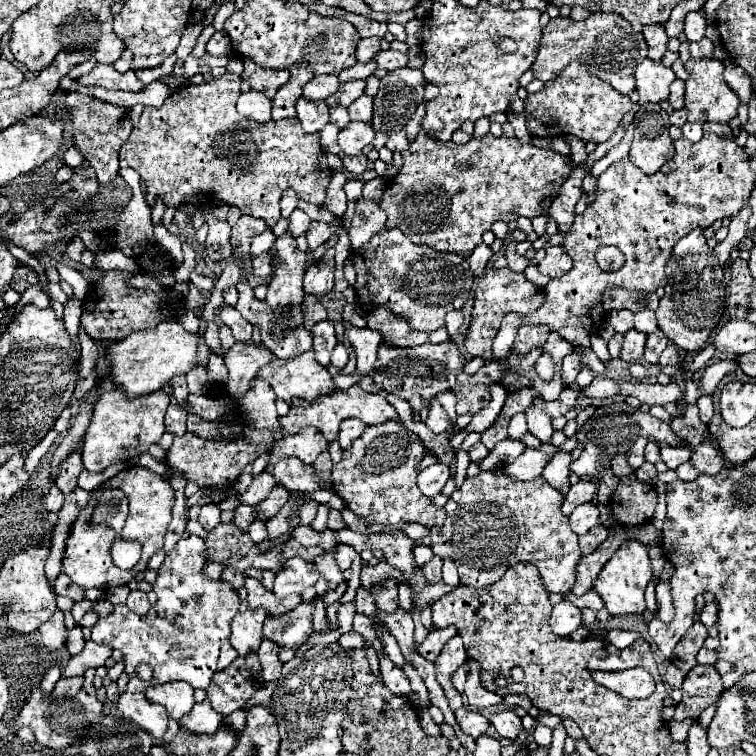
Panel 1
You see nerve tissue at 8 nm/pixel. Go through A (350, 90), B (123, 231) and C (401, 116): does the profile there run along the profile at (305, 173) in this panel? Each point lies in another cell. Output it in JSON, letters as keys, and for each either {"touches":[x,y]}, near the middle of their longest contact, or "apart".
{"A":"apart","B":{"touches":[140,182]},"C":"apart"}

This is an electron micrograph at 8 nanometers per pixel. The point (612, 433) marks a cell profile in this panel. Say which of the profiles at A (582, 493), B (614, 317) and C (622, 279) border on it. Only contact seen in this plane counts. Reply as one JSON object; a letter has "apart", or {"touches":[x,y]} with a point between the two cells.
{"A":{"touches":[597,488]},"B":"apart","C":"apart"}

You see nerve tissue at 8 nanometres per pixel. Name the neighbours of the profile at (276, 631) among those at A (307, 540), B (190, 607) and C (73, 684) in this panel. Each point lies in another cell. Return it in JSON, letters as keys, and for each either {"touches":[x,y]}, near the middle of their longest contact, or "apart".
{"A":"apart","B":"apart","C":"apart"}

